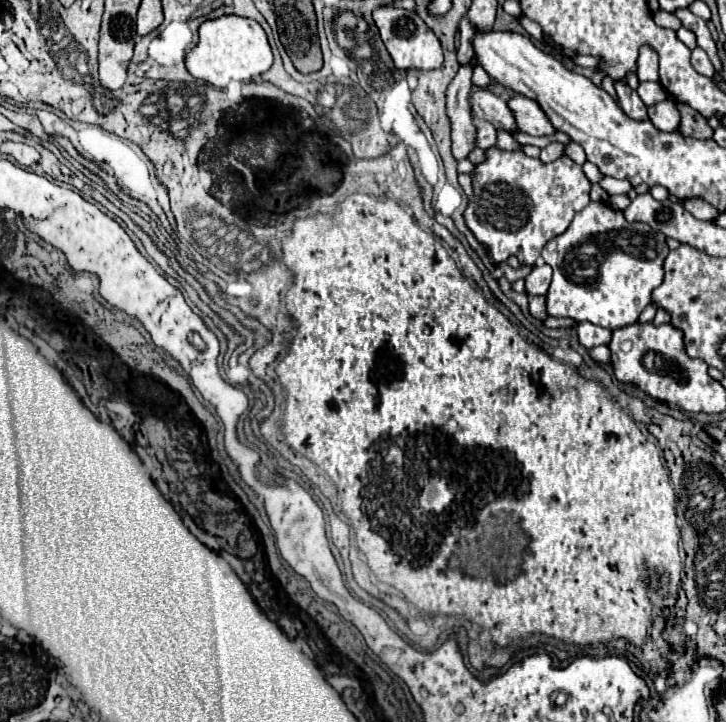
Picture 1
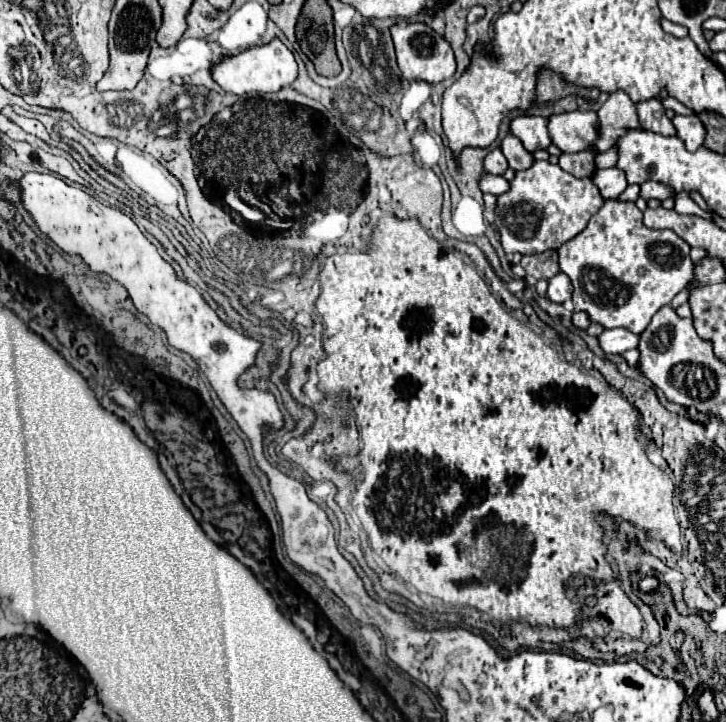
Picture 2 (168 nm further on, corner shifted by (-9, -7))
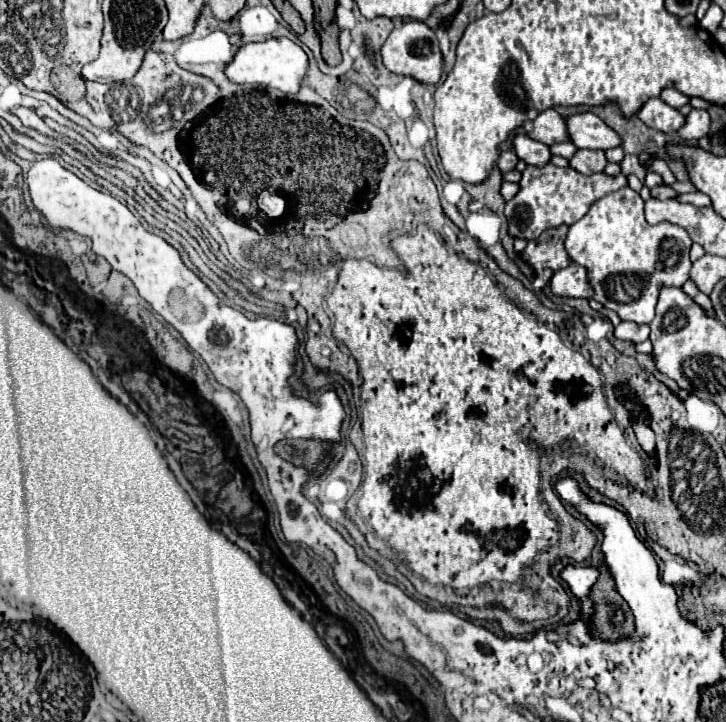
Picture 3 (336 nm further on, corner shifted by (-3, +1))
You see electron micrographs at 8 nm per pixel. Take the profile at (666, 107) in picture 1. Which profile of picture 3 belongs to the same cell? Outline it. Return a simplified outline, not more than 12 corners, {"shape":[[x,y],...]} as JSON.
{"shape":[[692,108],[682,128],[682,140],[698,140],[710,128],[706,110]]}

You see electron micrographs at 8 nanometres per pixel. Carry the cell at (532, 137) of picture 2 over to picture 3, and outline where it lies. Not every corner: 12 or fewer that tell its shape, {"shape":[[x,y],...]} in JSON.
{"shape":[[540,112],[528,136],[548,144],[568,142],[564,118]]}

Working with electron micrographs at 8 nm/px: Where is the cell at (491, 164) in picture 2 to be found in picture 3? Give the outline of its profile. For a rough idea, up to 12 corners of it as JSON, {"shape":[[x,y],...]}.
{"shape":[[512,150],[500,152],[496,166],[514,170],[518,156]]}

